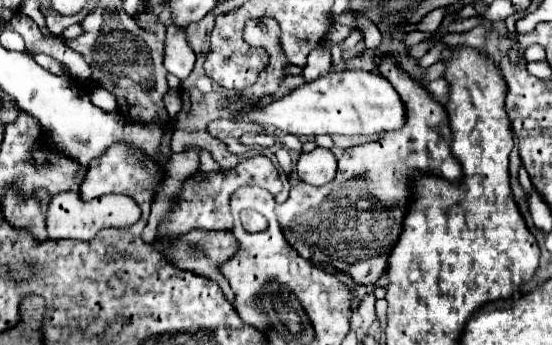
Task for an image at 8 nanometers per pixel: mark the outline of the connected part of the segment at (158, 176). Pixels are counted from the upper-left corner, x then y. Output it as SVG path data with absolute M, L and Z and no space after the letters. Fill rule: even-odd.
M116 143L110 149L106 149L106 153L102 153L100 157L96 157L90 165L88 165L88 173L80 185L80 199L82 201L90 201L94 197L100 195L108 195L108 193L122 193L132 197L136 203L138 199L154 199L160 183L164 179L162 175L164 171L160 169L158 163L154 163L154 159L146 157L144 153L130 153L130 147L126 143Z

